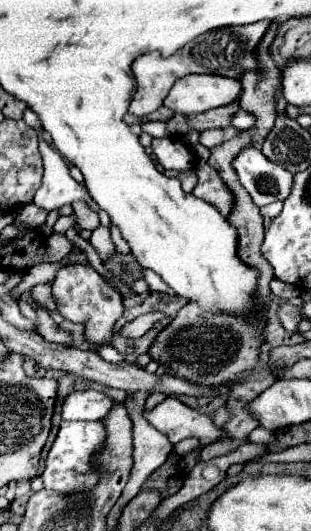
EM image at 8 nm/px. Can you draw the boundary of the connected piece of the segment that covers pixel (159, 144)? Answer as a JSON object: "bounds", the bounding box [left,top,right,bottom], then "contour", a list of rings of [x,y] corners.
{"bounds":[153,139,193,171],"contour":[[[153,139],[153,153],[165,169],[189,171],[193,169],[193,153],[181,139]]]}

